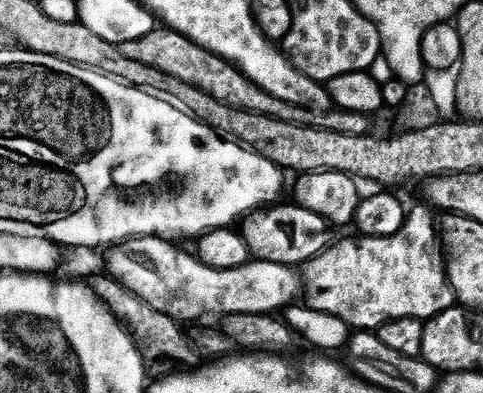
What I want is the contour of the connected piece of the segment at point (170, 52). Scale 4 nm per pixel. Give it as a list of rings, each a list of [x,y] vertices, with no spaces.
[[[171,28],[154,29],[138,40],[119,43],[119,48],[122,56],[126,56],[130,60],[138,60],[138,64],[150,64],[150,68],[158,68],[158,72],[166,72],[166,76],[174,76],[178,80],[206,92],[206,96],[214,96],[214,100],[227,106],[233,106],[239,110],[249,110],[255,114],[270,116],[283,122],[300,124],[305,121],[305,111],[300,107],[291,106],[288,102],[270,96],[231,62],[227,62],[217,54],[212,54],[204,46],[190,41],[185,35]]]

